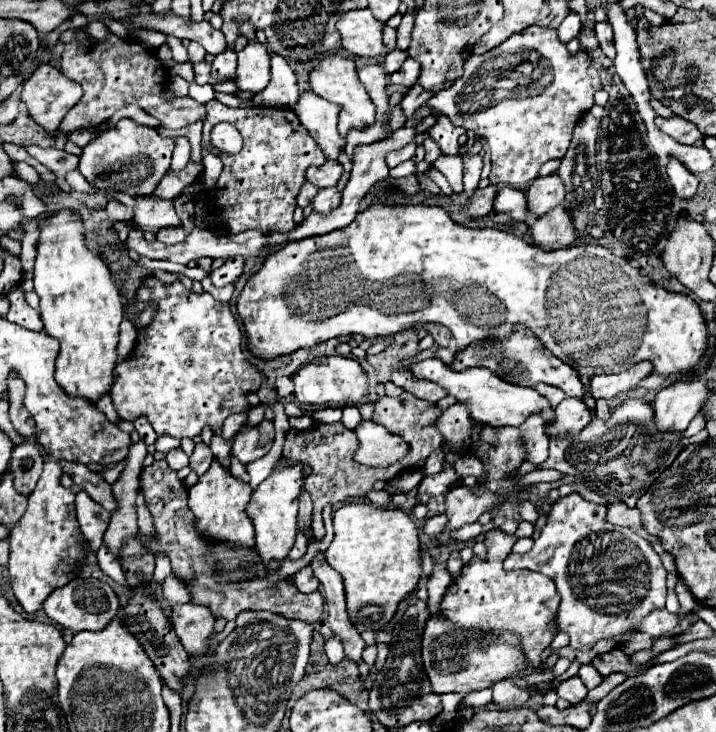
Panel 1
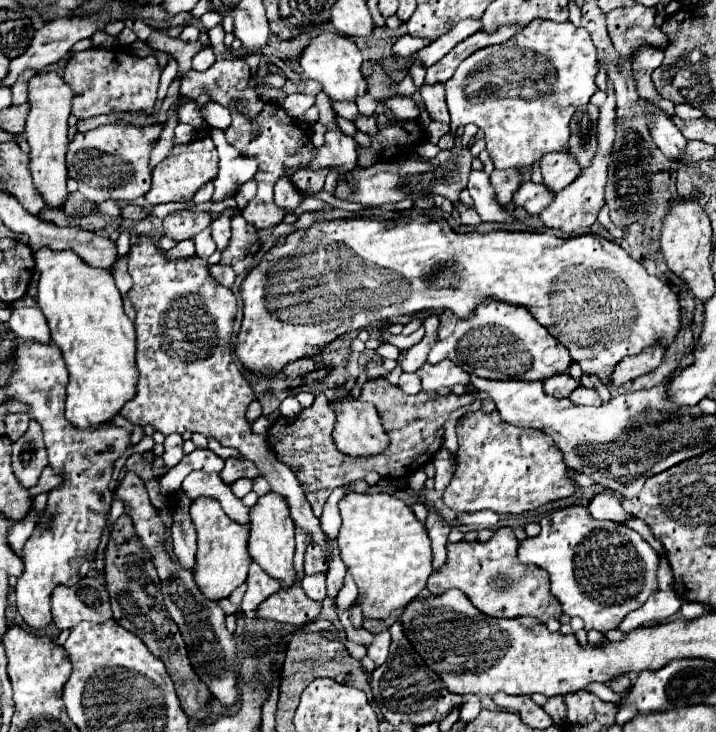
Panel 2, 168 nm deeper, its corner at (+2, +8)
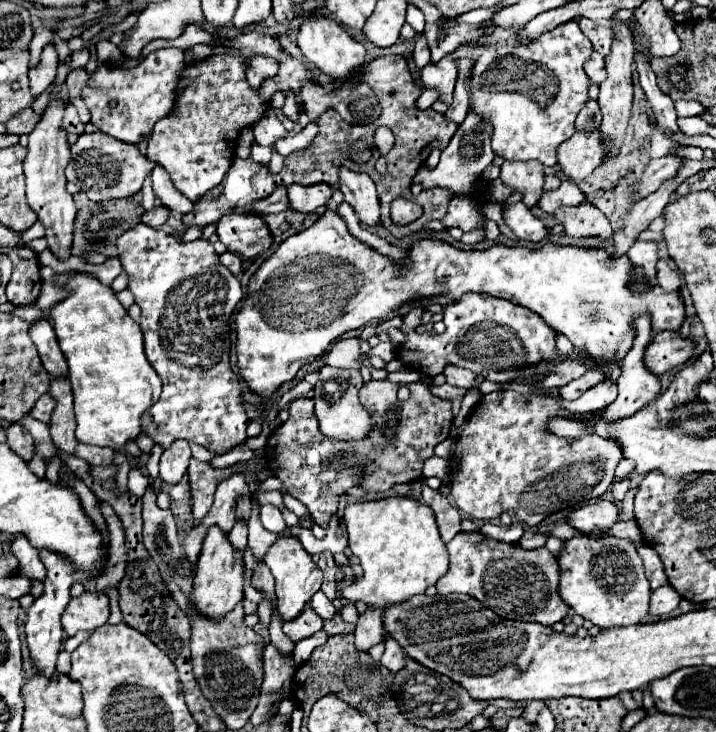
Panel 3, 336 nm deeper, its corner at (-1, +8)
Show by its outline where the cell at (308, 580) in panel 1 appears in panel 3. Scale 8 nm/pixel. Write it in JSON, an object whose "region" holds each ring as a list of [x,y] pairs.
{"region":[[[318,591],[314,597],[312,597],[312,609],[322,617],[322,619],[334,619],[336,617],[336,607],[332,605],[332,601],[322,593]]]}

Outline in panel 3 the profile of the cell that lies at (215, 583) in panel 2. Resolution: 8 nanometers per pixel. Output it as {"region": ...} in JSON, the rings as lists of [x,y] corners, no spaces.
{"region":[[[210,527],[206,541],[204,541],[204,547],[202,547],[202,553],[200,553],[200,559],[196,563],[190,605],[196,609],[198,615],[220,621],[242,599],[244,599],[244,573],[242,573],[240,551],[236,551],[230,545],[228,535],[224,535],[218,527]]]}

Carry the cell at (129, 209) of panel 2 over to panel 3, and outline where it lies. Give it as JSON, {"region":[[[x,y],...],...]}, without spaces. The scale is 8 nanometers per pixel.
{"region":[[[162,205],[162,207],[154,207],[152,211],[146,211],[142,215],[142,221],[146,225],[150,225],[150,227],[160,227],[160,225],[164,225],[168,221],[168,217],[170,217],[170,209]]]}

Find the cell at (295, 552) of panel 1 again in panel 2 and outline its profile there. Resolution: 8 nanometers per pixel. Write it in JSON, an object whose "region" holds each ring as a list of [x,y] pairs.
{"region":[[[309,545],[305,551],[305,573],[313,575],[319,571],[327,571],[327,563],[325,559],[321,559],[321,549],[317,545]]]}

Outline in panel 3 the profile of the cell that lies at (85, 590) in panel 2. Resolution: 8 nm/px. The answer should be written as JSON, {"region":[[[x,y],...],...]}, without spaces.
{"region":[[[82,593],[76,599],[70,599],[64,615],[62,627],[68,637],[74,637],[78,631],[94,631],[102,627],[110,617],[108,597],[104,593]]]}

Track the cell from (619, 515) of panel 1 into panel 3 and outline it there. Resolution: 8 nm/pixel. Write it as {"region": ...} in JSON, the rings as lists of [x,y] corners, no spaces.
{"region":[[[606,499],[592,501],[568,515],[568,525],[582,533],[590,533],[596,529],[610,529],[616,521],[618,521],[618,507]]]}

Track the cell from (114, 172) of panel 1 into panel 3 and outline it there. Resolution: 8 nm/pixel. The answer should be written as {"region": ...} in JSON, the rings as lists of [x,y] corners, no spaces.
{"region":[[[100,131],[84,133],[80,139],[70,147],[72,157],[66,167],[66,179],[74,183],[80,191],[88,195],[92,201],[108,201],[108,199],[124,199],[132,197],[142,189],[144,179],[154,169],[154,163],[148,161],[138,147],[128,143],[120,143],[110,135]]]}

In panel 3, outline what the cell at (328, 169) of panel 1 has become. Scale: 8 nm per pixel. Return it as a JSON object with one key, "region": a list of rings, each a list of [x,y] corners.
{"region":[[[318,183],[312,187],[300,187],[300,185],[288,187],[290,209],[300,213],[316,213],[316,209],[324,207],[330,197],[332,197],[332,187],[326,183]]]}

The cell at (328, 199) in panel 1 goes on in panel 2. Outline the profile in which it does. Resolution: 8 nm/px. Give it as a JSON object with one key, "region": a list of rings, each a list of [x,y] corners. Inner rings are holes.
{"region":[[[453,147],[449,151],[439,151],[439,155],[431,161],[407,161],[403,165],[393,165],[387,161],[379,161],[369,167],[357,167],[345,177],[337,179],[335,197],[361,205],[385,205],[399,203],[403,199],[421,199],[427,193],[437,193],[447,199],[459,199],[459,191],[467,187],[467,175],[471,171],[471,153],[465,147]],[[353,179],[353,183],[349,181]]]}

